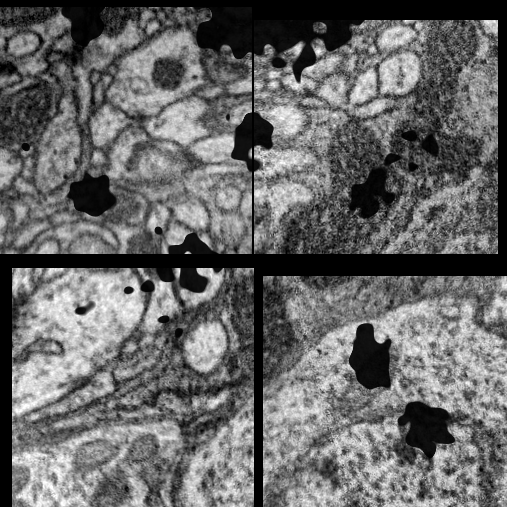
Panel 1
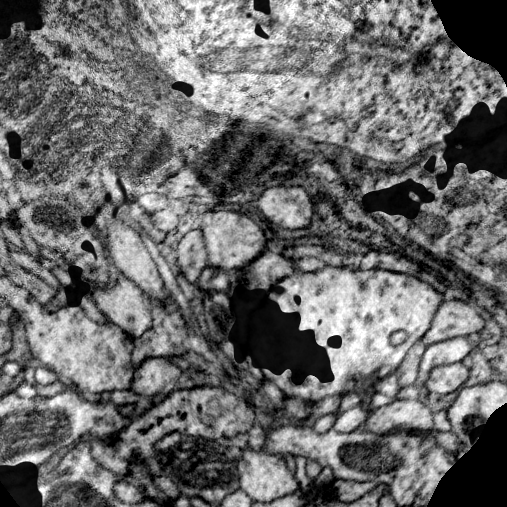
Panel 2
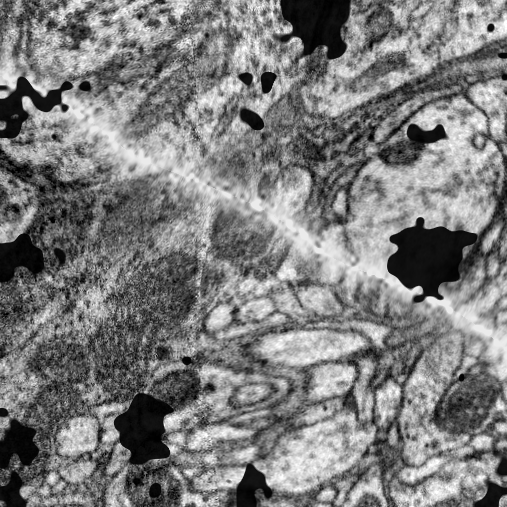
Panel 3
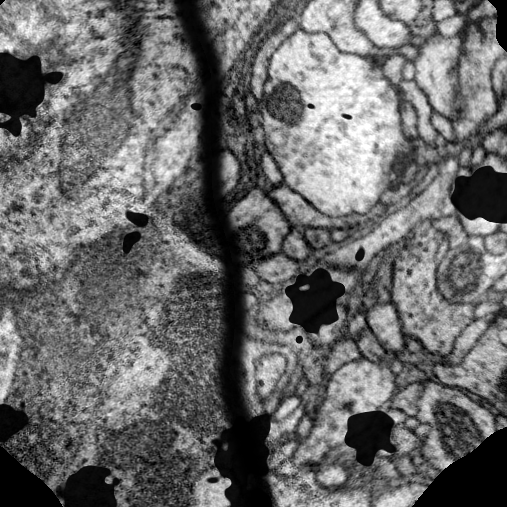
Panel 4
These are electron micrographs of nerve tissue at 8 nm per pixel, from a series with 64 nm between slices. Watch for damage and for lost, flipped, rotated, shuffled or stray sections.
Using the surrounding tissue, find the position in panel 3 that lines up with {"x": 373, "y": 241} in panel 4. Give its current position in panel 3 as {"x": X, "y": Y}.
{"x": 411, "y": 334}

